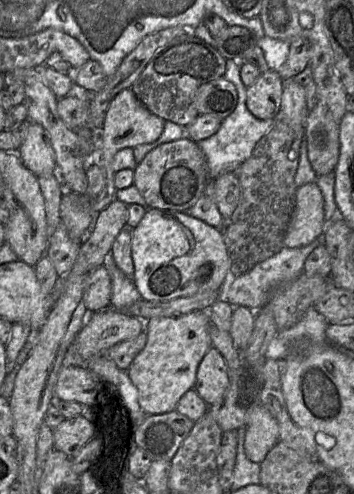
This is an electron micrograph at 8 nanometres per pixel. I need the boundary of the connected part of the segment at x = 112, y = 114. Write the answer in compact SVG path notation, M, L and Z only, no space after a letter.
M127 88L119 92L110 102L106 112L102 137L98 139L98 153L96 161L101 166L105 183L95 198L93 203L93 212L95 214L107 207L115 198L117 188L114 183L115 171L112 168L114 155L126 147L134 148L137 145L152 143L159 138L163 132L164 122L162 118L151 113L135 96L132 88Z

